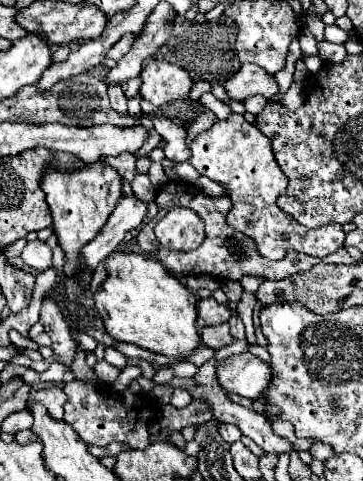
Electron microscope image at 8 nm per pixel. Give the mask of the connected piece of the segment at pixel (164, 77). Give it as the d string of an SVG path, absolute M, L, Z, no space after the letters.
M149 61L141 71L141 79L143 79L143 85L141 85L139 95L143 99L151 101L155 107L169 105L177 99L189 99L189 91L193 87L193 79L185 69L171 65L171 63L165 63L165 61Z

